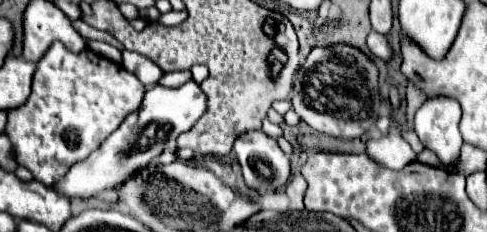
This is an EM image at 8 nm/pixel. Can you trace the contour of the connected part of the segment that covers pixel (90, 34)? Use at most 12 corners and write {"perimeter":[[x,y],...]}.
{"perimeter":[[83,20],[73,27],[86,40],[103,40],[123,50],[123,44],[109,32],[101,32]]}

